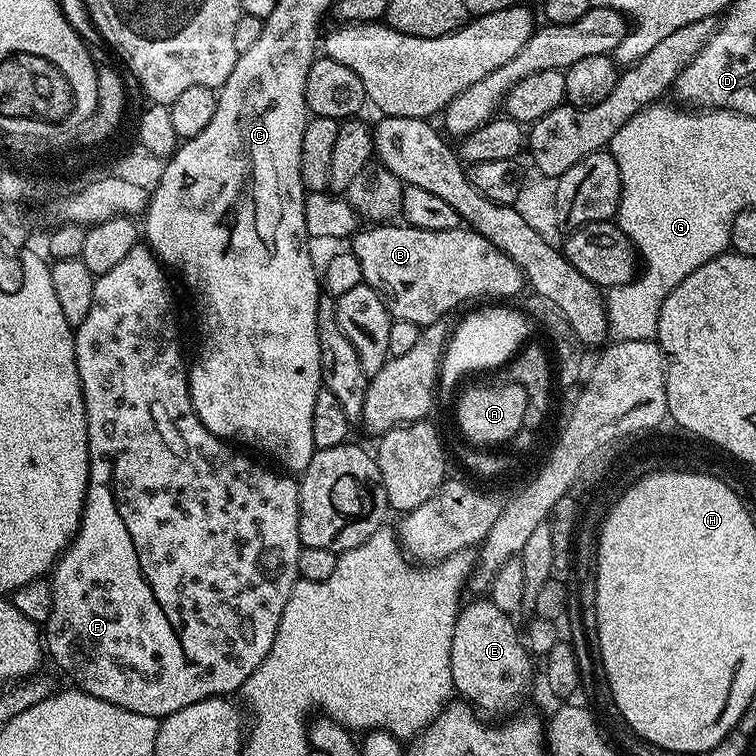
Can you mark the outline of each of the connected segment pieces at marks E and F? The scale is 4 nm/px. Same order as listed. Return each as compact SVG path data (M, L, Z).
M491 598L472 600L469 604L467 601L456 614L450 642L452 686L467 703L477 709L502 711L516 696L527 690L532 680L534 660L522 639L521 629L519 632L512 620L515 619L509 613L494 606Z
M132 248L114 270L106 270L106 274L96 277L90 314L86 314L82 326L74 329L78 378L82 382L88 423L88 489L76 537L60 553L60 559L50 573L54 610L50 610L48 623L42 628L47 655L50 660L52 656L53 662L76 683L73 685L79 691L119 708L134 710L134 714L157 718L174 714L182 710L182 706L194 706L194 702L202 702L211 696L239 693L243 689L246 678L258 670L262 658L266 658L270 646L274 646L274 634L278 634L282 610L286 610L286 602L298 579L298 554L302 547L298 534L299 483L283 471L271 472L266 465L235 452L229 441L210 434L190 402L188 368L180 349L180 332L176 329L176 300L172 297L167 275L169 273L151 248Z

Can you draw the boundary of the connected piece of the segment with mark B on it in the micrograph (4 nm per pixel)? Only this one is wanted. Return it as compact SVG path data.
M385 222L375 226L364 226L359 229L351 237L350 251L356 255L359 264L362 265L362 278L364 283L369 284L388 305L388 312L392 315L393 320L405 320L406 322L414 322L418 325L433 324L439 320L445 319L455 310L459 304L464 304L467 300L480 300L483 296L512 296L516 292L516 288L512 284L521 283L522 277L520 269L515 266L509 266L510 261L507 256L502 254L502 250L498 250L498 246L494 246L486 238L482 238L482 234L478 234L472 228L461 226L459 228L451 228L450 230L426 230L425 228L413 228L404 222Z

